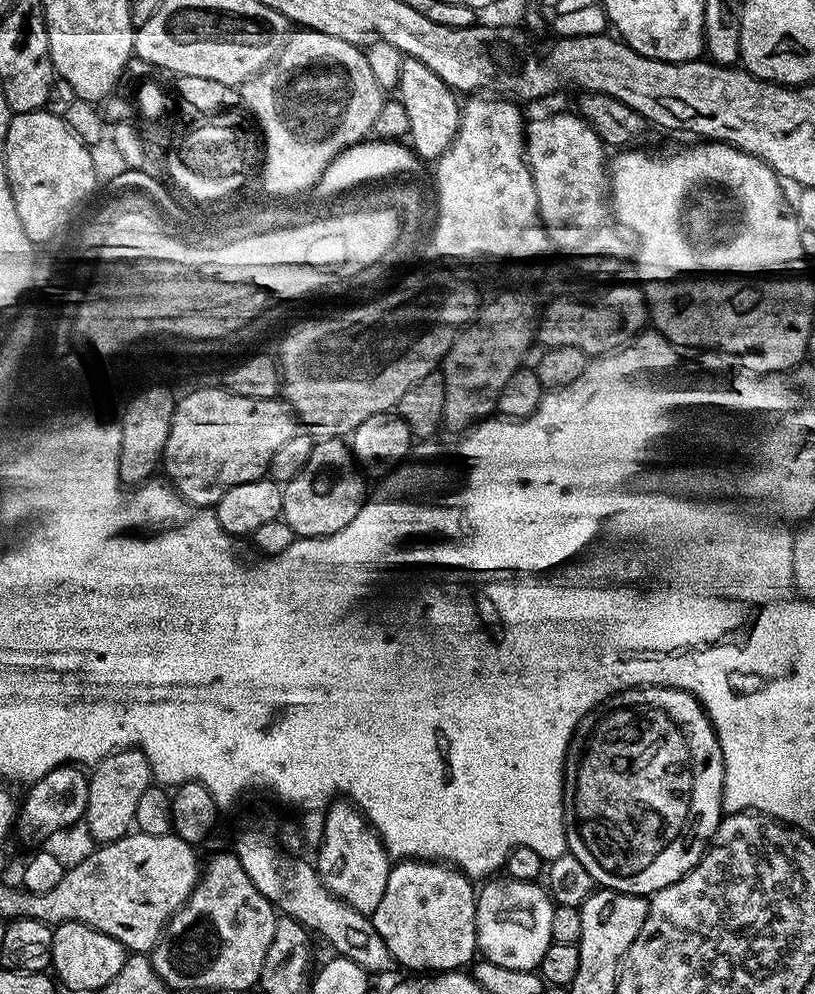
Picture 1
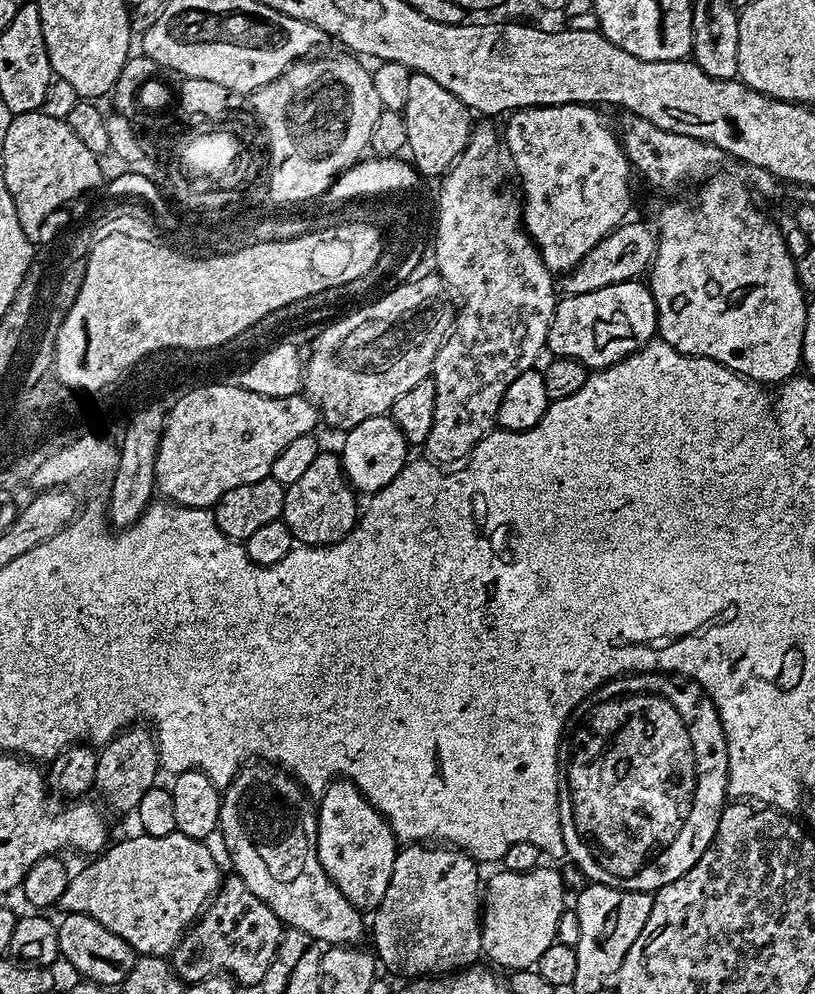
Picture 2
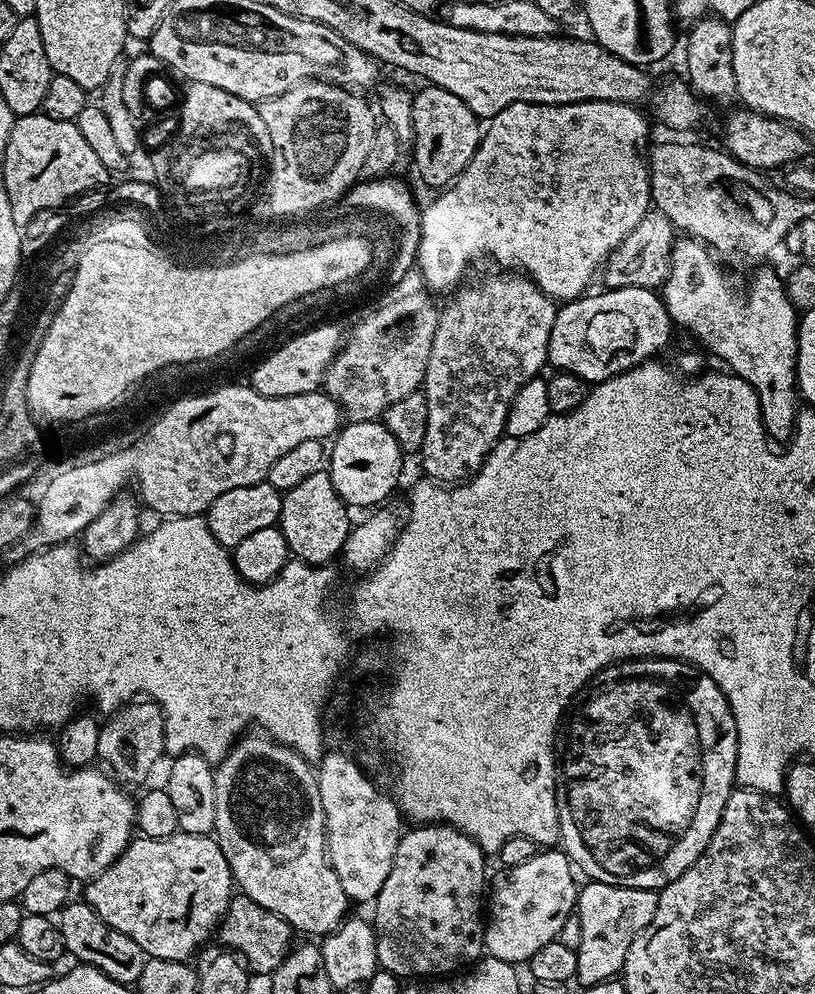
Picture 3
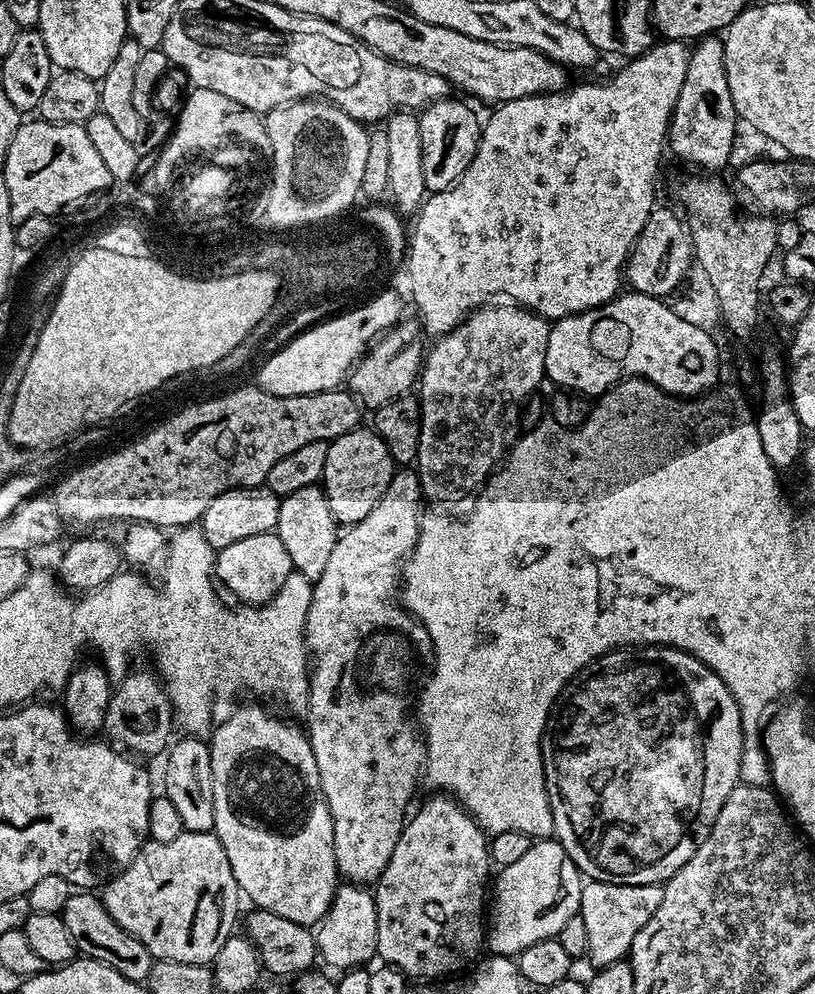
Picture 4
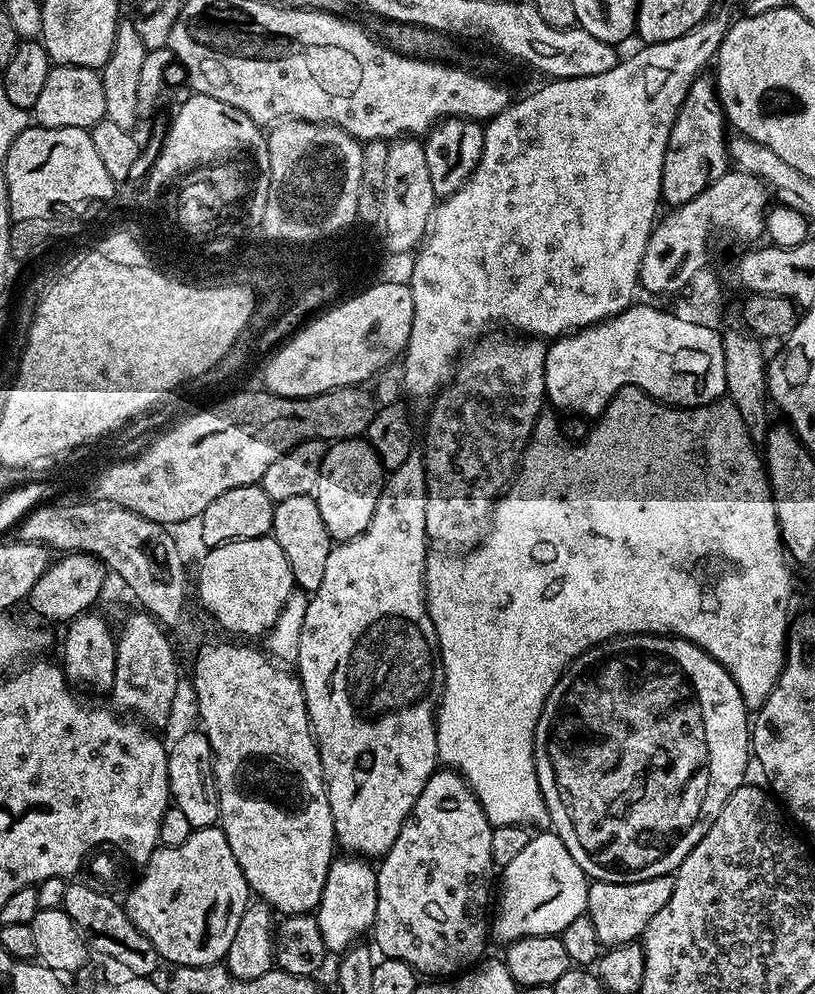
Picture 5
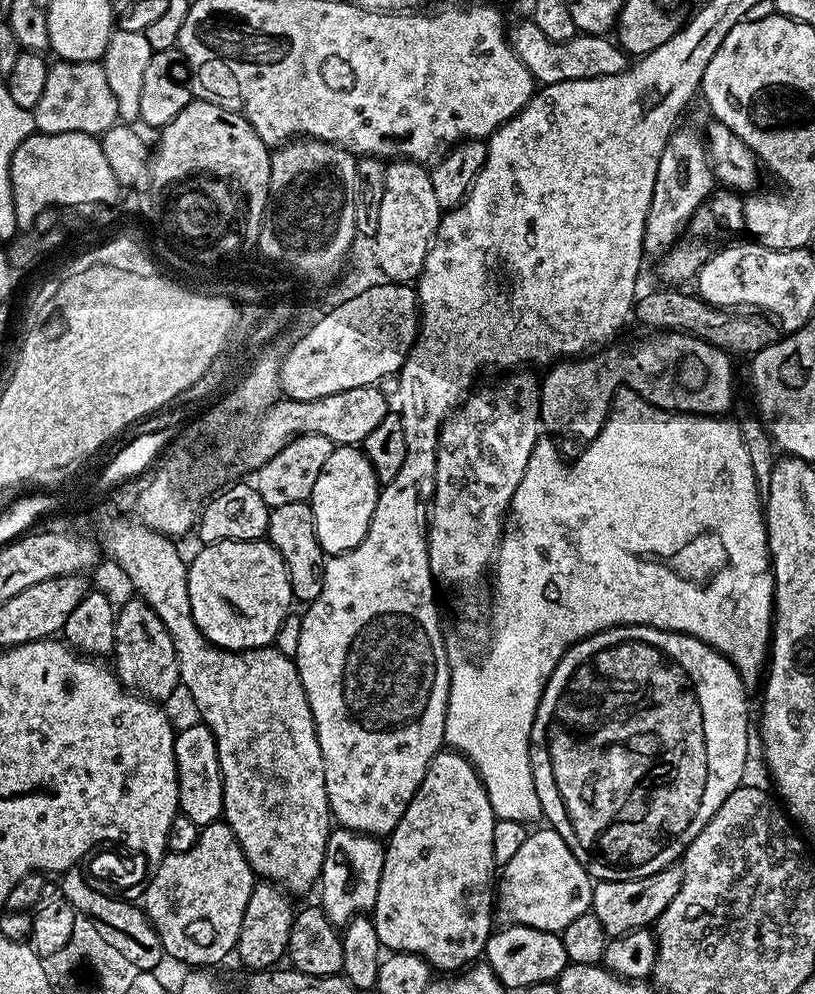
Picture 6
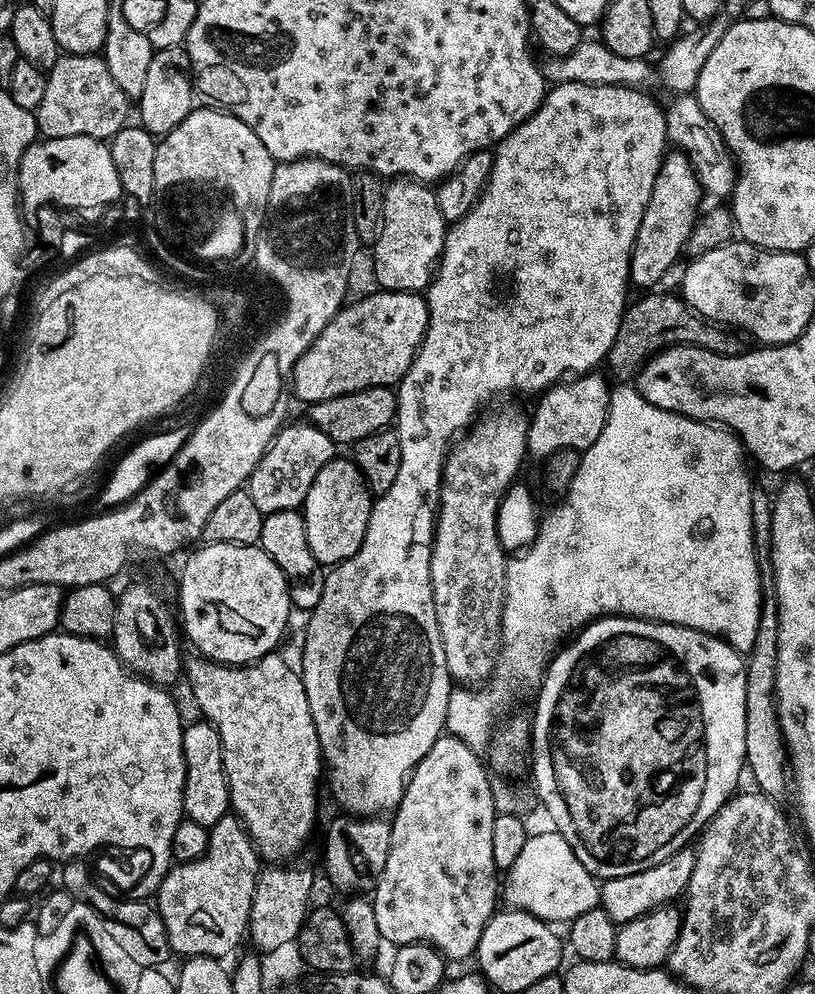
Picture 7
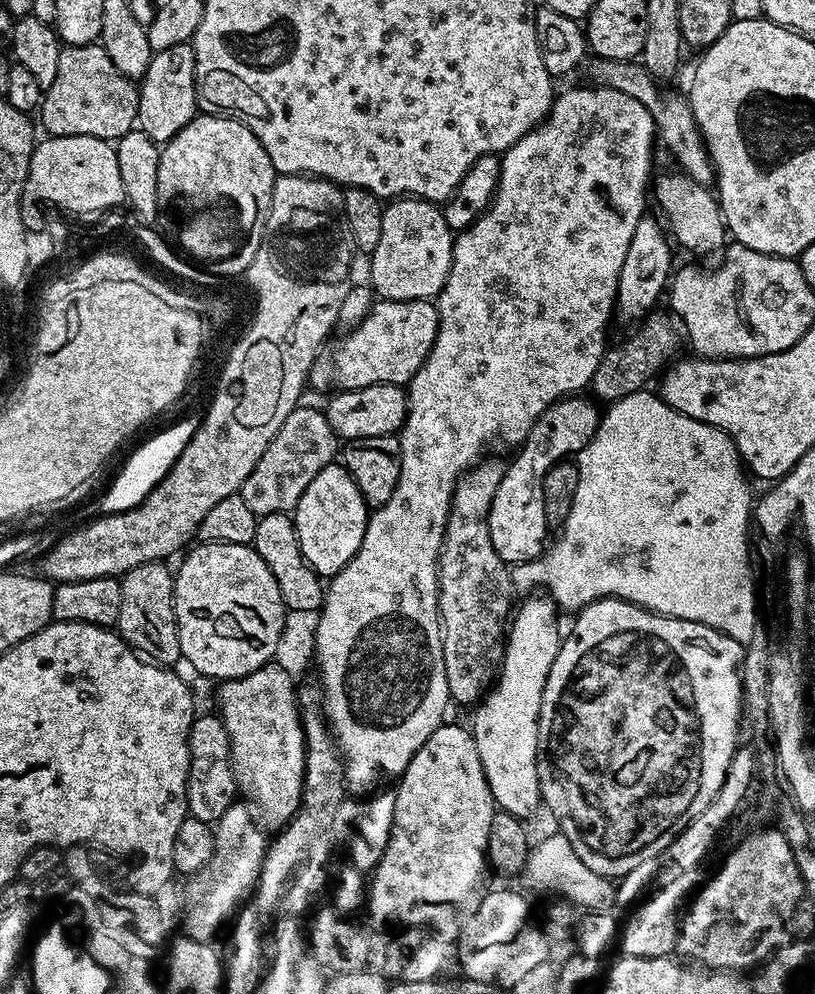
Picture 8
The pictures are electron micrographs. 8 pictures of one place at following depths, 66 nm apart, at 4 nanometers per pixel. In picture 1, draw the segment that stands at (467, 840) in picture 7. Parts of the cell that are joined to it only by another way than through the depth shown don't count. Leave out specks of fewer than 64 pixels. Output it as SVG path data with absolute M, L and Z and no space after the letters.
M401 860L393 863L388 870L388 881L386 890L382 894L382 902L378 902L378 910L370 914L370 919L374 930L382 934L382 942L386 942L386 950L390 950L393 961L404 968L409 968L412 974L439 974L441 972L455 972L473 963L478 949L476 944L475 910L477 889L472 889L473 881L465 876L459 868L453 868L443 862L433 862L431 860Z

